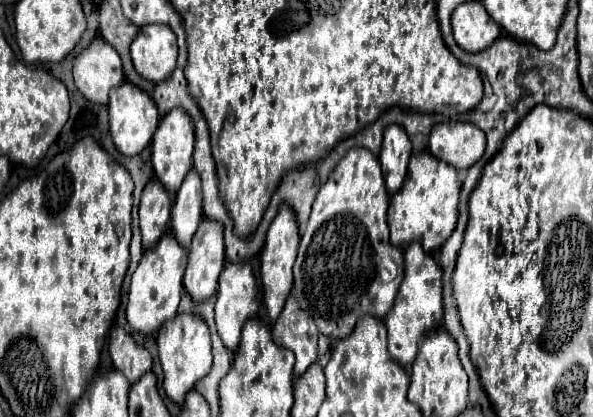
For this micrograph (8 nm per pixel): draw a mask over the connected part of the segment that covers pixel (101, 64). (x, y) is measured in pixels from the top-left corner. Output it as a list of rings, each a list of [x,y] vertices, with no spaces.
[[[101,36],[75,56],[73,78],[77,90],[95,104],[105,104],[109,90],[125,82],[119,54]]]

